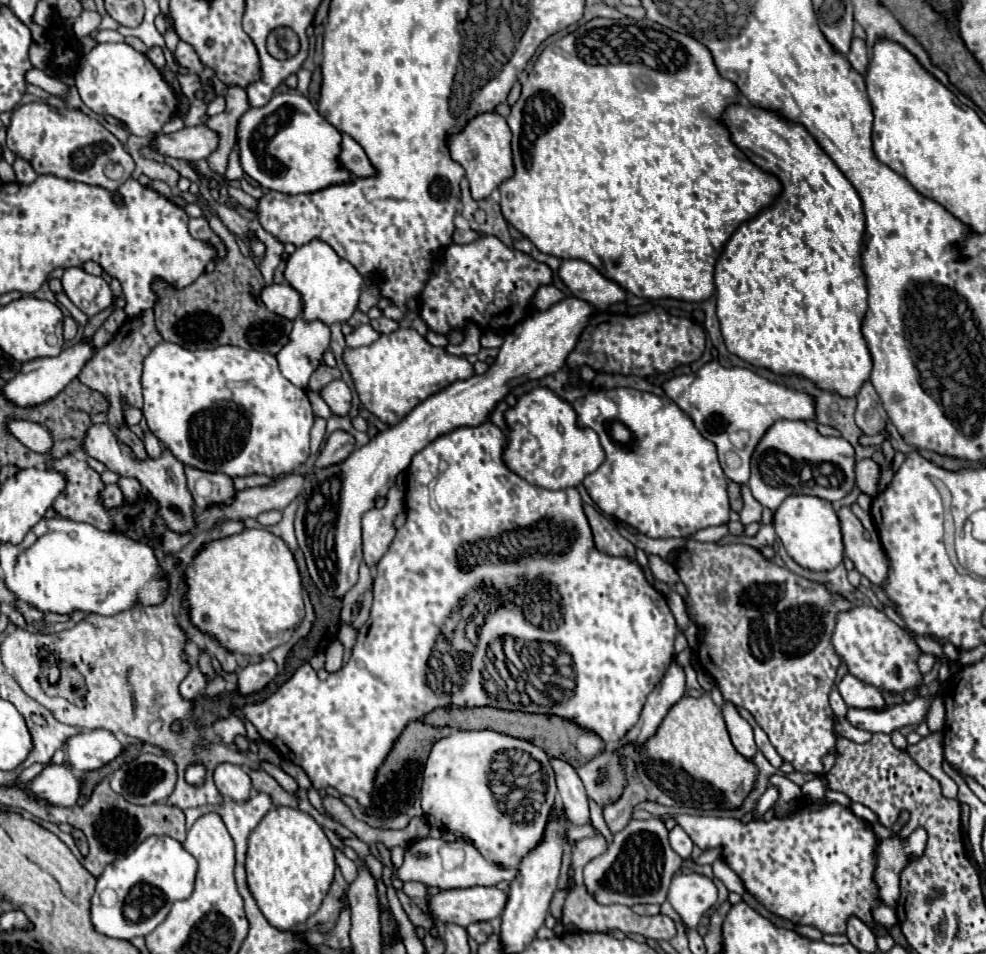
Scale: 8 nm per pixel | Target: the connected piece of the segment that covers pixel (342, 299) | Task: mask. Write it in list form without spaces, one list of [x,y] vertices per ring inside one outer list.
[[[311,240],[291,254],[285,268],[285,280],[303,296],[303,314],[305,320],[325,320],[325,324],[347,322],[357,310],[359,296],[363,292],[365,280],[357,268],[343,260],[327,242]]]

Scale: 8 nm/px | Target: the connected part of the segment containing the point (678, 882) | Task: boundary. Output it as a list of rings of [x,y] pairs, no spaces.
[[[675,874],[667,900],[689,928],[697,928],[703,914],[717,902],[717,888],[703,874]]]

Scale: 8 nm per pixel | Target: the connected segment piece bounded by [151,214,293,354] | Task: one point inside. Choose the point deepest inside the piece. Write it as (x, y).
(219, 308)

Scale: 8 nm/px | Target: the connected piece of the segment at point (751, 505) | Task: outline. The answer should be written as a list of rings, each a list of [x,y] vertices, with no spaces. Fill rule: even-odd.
[[[747,484],[741,488],[741,494],[743,494],[743,510],[741,510],[741,522],[743,524],[751,524],[751,522],[761,522],[761,512],[763,512],[763,506],[753,498],[753,494],[749,492]]]

